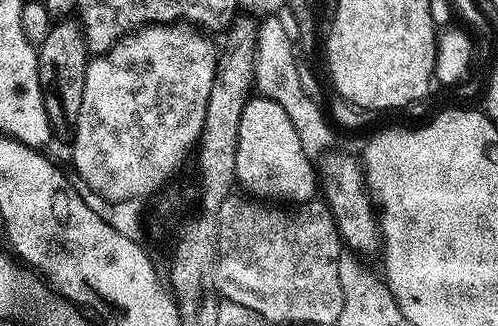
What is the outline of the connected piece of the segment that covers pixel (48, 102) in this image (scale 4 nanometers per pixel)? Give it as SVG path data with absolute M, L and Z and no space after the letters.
M59 18L45 34L45 42L37 45L39 81L43 87L45 112L49 114L51 131L56 137L70 137L75 130L77 114L81 114L81 98L85 94L85 70L89 53L83 25L75 18Z

